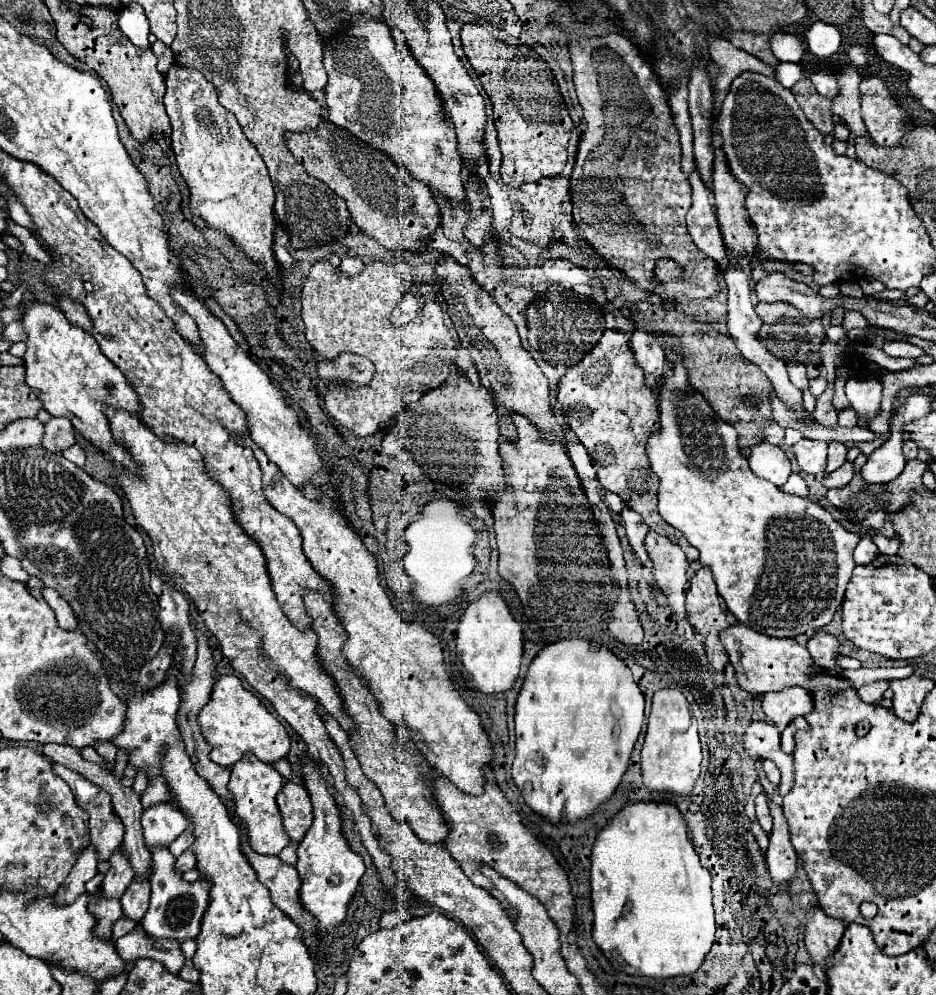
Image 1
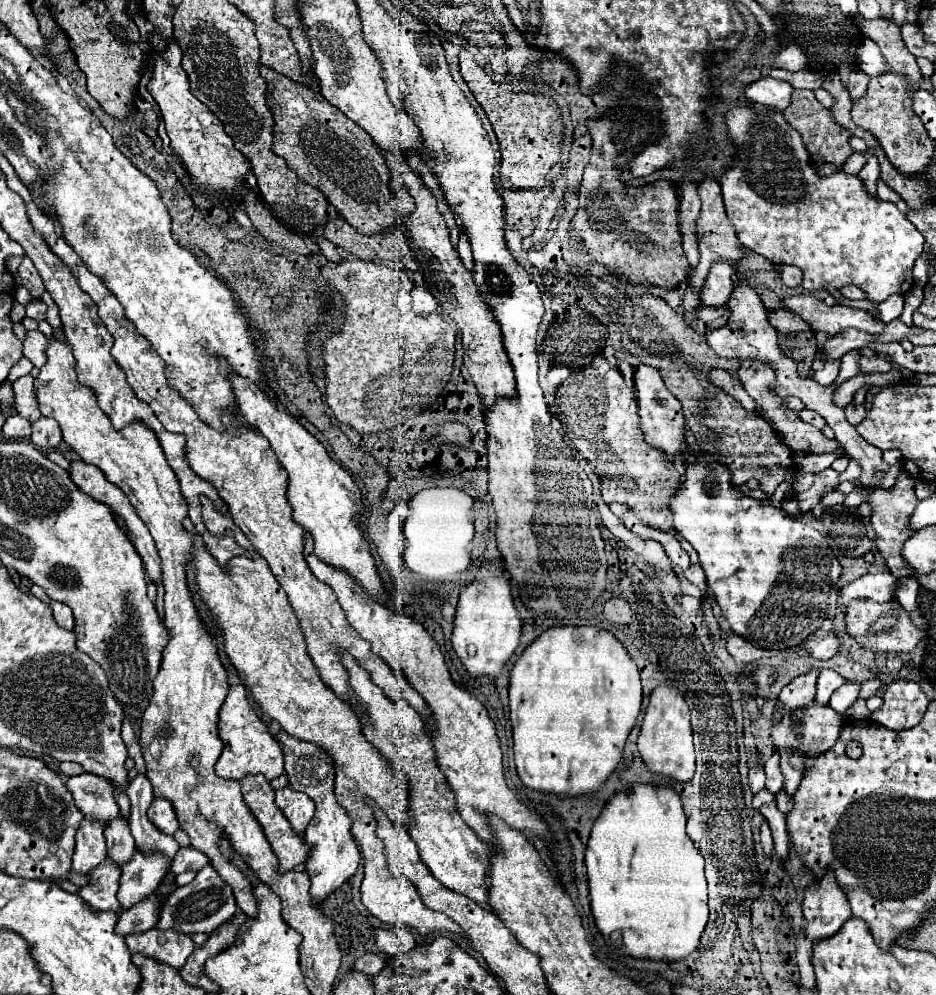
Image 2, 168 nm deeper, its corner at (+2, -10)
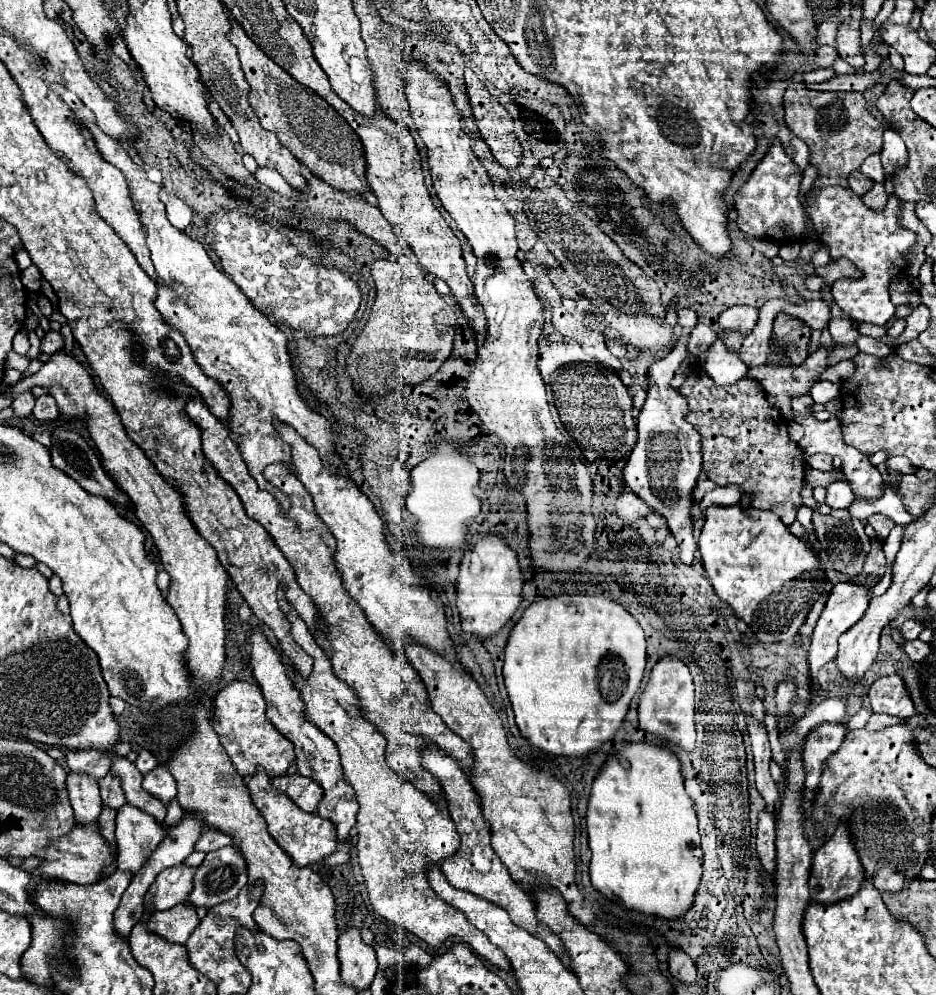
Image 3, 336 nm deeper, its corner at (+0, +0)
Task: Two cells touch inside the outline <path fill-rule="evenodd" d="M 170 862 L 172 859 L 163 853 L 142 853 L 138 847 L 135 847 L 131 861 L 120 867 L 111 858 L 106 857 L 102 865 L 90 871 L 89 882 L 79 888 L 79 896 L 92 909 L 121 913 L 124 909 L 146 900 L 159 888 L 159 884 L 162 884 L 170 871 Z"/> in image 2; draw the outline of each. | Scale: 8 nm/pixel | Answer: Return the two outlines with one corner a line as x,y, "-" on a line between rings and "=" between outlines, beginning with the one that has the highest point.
138,847
131,861
120,866
119,889
117,898
123,909
138,905
159,888
170,871
172,859
163,853
142,853
=
106,857
102,865
90,871
89,882
79,888
79,896
95,910
121,913
124,909
117,898
121,869

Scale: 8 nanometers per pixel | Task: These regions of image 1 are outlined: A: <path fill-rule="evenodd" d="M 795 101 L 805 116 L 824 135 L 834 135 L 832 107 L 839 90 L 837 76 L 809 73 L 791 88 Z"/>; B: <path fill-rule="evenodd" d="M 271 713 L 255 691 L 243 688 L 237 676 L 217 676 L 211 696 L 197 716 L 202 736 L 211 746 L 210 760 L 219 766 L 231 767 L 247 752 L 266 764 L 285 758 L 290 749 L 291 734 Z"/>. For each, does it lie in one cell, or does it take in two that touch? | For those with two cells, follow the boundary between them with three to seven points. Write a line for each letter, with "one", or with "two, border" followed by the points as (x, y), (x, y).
A: two, border (808, 76), (812, 85), (831, 101)
B: one

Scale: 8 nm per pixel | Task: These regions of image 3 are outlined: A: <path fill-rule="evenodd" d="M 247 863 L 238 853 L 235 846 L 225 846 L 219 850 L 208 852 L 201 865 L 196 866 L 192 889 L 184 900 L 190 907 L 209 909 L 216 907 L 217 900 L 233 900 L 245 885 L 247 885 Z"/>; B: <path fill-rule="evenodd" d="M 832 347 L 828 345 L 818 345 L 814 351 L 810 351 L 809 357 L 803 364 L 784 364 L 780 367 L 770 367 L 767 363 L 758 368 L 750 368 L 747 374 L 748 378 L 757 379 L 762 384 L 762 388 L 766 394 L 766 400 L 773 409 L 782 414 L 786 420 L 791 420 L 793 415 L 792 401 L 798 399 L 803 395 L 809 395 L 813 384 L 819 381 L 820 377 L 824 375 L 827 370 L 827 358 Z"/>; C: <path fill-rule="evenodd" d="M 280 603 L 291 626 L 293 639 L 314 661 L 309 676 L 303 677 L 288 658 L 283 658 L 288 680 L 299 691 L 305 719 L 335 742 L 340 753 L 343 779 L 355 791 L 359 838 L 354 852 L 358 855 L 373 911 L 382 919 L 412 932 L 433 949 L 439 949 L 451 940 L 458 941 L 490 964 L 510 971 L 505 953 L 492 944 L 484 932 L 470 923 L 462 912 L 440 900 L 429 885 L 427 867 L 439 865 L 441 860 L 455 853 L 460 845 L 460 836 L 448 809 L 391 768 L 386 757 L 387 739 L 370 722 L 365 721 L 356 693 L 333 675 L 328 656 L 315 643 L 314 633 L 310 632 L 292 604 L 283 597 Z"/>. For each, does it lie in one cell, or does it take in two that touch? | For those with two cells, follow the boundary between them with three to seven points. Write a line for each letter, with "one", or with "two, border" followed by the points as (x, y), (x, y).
A: one
B: one
C: one

